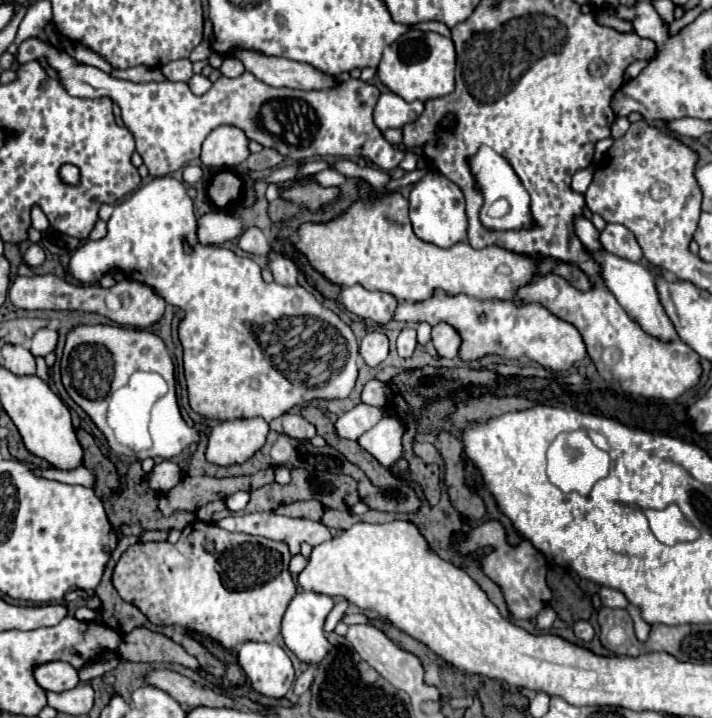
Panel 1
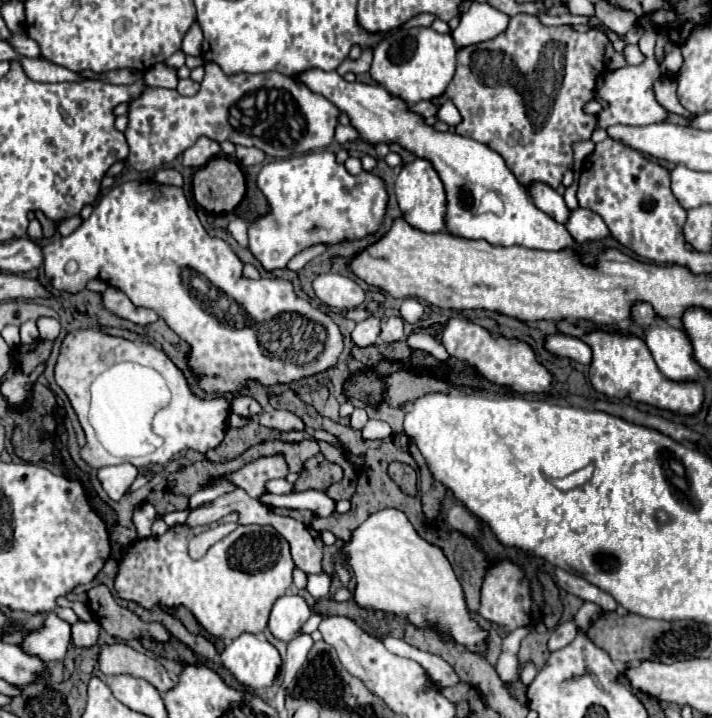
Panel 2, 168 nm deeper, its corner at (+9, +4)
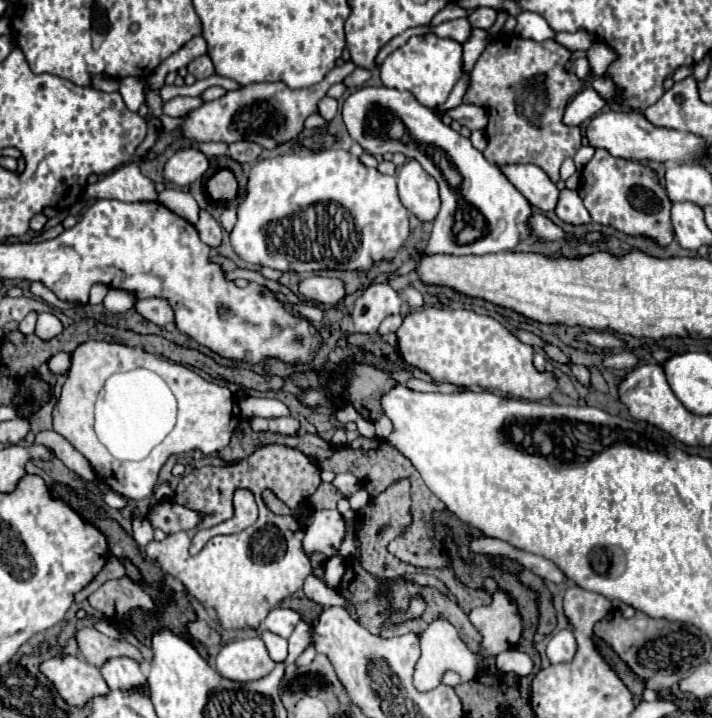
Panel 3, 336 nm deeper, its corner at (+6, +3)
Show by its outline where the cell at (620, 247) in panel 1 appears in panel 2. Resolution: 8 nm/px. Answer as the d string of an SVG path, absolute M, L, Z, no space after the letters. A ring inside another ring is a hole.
M586 208L570 210L570 216L568 216L564 226L576 242L604 240L610 234L604 220L598 214L594 214L592 210L586 210Z

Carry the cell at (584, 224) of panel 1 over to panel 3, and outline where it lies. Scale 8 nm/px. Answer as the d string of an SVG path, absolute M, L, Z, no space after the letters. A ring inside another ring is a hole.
M503 165L505 177L527 197L527 201L539 211L555 211L559 201L559 189L537 165Z

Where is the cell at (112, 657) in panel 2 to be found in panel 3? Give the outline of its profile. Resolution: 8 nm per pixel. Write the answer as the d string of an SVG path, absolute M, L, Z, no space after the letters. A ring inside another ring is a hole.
M93 627L77 631L77 641L81 655L95 667L103 667L105 661L109 661L111 657L131 657L143 663L143 655L135 645L131 645L129 641L111 639Z

